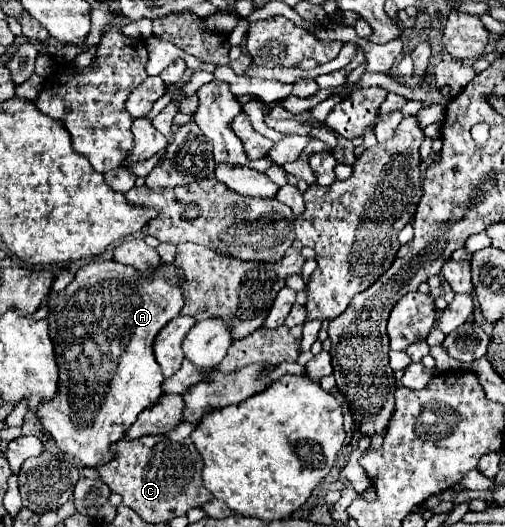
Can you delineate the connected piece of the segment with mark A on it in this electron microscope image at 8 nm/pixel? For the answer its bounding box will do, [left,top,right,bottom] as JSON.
[41,259,183,467]

